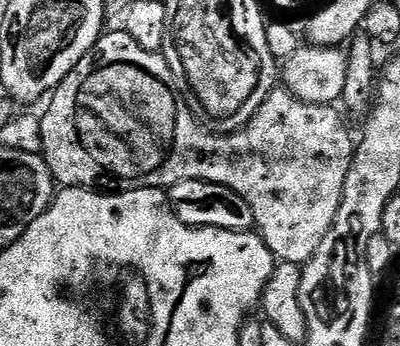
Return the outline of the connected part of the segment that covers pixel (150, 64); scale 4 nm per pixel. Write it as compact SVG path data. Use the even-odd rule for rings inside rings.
M125 31L119 33L104 32L97 44L89 50L69 71L69 75L50 94L49 102L51 106L41 117L41 139L43 140L42 158L47 162L52 178L60 186L69 189L94 189L96 191L118 191L127 193L131 189L161 189L167 191L172 185L185 180L203 180L205 183L219 184L235 192L241 199L245 199L252 208L255 216L257 232L269 247L269 251L279 261L288 261L300 267L307 264L307 260L321 247L321 239L329 235L329 227L333 227L333 219L337 219L337 207L341 207L341 195L345 191L345 175L349 175L351 160L355 154L356 142L351 141L351 133L343 126L343 121L339 118L338 108L329 105L306 105L301 99L297 99L286 89L276 87L271 94L261 103L261 107L253 115L251 122L238 129L236 133L226 135L216 135L203 128L190 107L184 103L182 96L177 92L177 82L173 79L173 71L169 71L167 61L162 52L150 53L145 51L145 47L138 45Z

